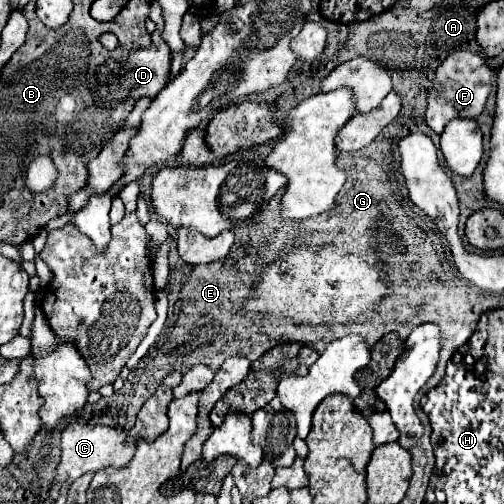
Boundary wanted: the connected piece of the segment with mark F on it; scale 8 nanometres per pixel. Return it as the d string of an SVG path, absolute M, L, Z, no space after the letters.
M457 50L451 56L447 56L435 70L433 88L427 94L425 124L435 134L441 134L453 118L477 118L485 108L489 92L491 92L491 68L487 66L485 58L467 50Z

